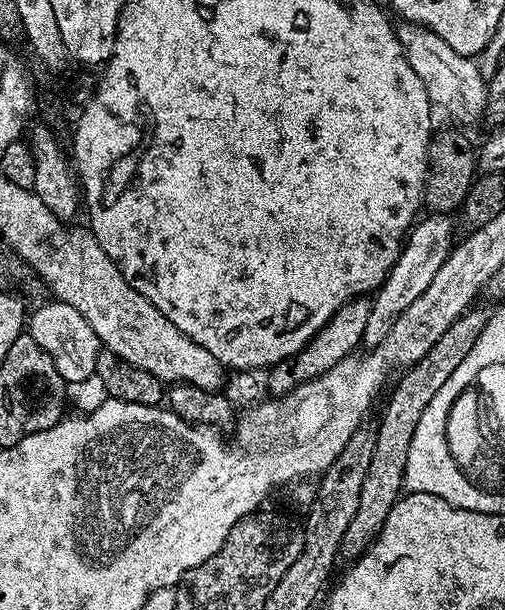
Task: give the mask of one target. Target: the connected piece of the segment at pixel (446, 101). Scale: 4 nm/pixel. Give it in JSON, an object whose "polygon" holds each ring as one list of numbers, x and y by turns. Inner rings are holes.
{"polygon":[[400,21,395,24,396,36,402,45,405,57,410,61,410,69,418,73,418,81,426,85,426,93,430,97,433,108,445,111,453,115,460,123,476,123,483,120,488,106,488,84,476,68,475,58,454,53,438,33,434,33,425,27,419,27,417,23]]}

